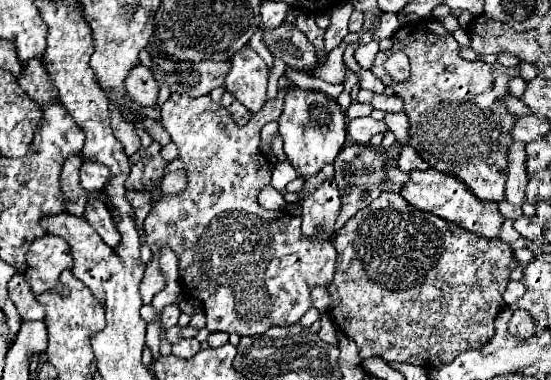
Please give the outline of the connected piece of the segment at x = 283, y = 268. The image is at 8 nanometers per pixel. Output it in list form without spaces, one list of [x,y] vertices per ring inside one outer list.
[[[287,83],[279,89],[275,99],[269,99],[261,113],[253,115],[249,125],[237,127],[225,107],[213,103],[209,95],[189,97],[173,93],[161,105],[161,123],[179,147],[179,159],[187,163],[189,187],[179,195],[161,197],[145,219],[147,245],[153,255],[165,245],[173,249],[179,259],[179,283],[187,297],[203,303],[207,313],[207,329],[245,335],[263,335],[271,327],[285,327],[297,323],[311,307],[309,289],[315,285],[327,285],[335,273],[335,247],[333,243],[311,241],[301,235],[301,219],[291,213],[267,211],[257,203],[259,191],[271,183],[271,163],[259,153],[261,127],[269,121],[277,121],[283,111],[283,99],[289,89],[297,87]]]

